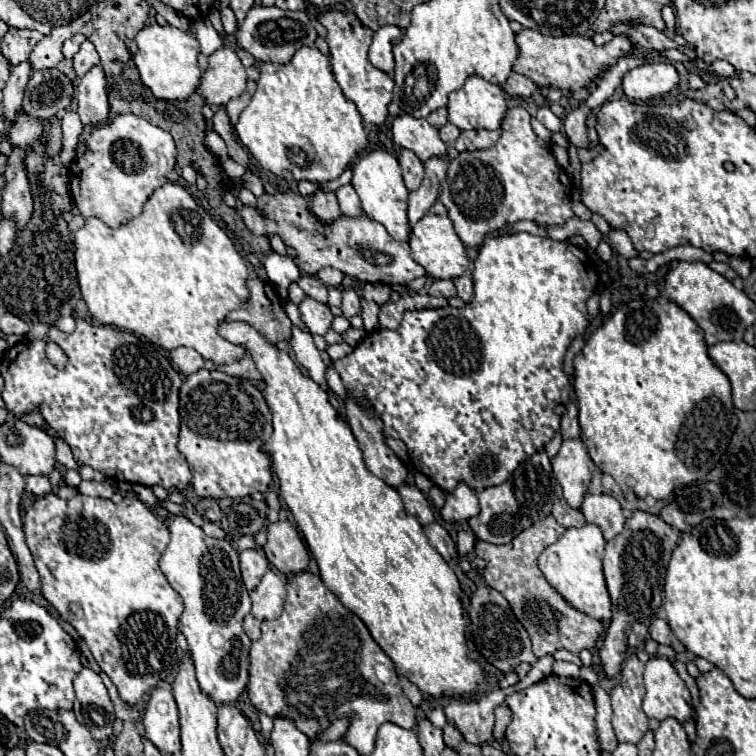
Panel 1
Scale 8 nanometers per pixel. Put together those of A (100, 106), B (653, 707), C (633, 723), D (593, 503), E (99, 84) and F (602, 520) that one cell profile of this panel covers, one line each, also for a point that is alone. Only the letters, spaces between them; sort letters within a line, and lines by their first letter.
A E
B
C
D F

